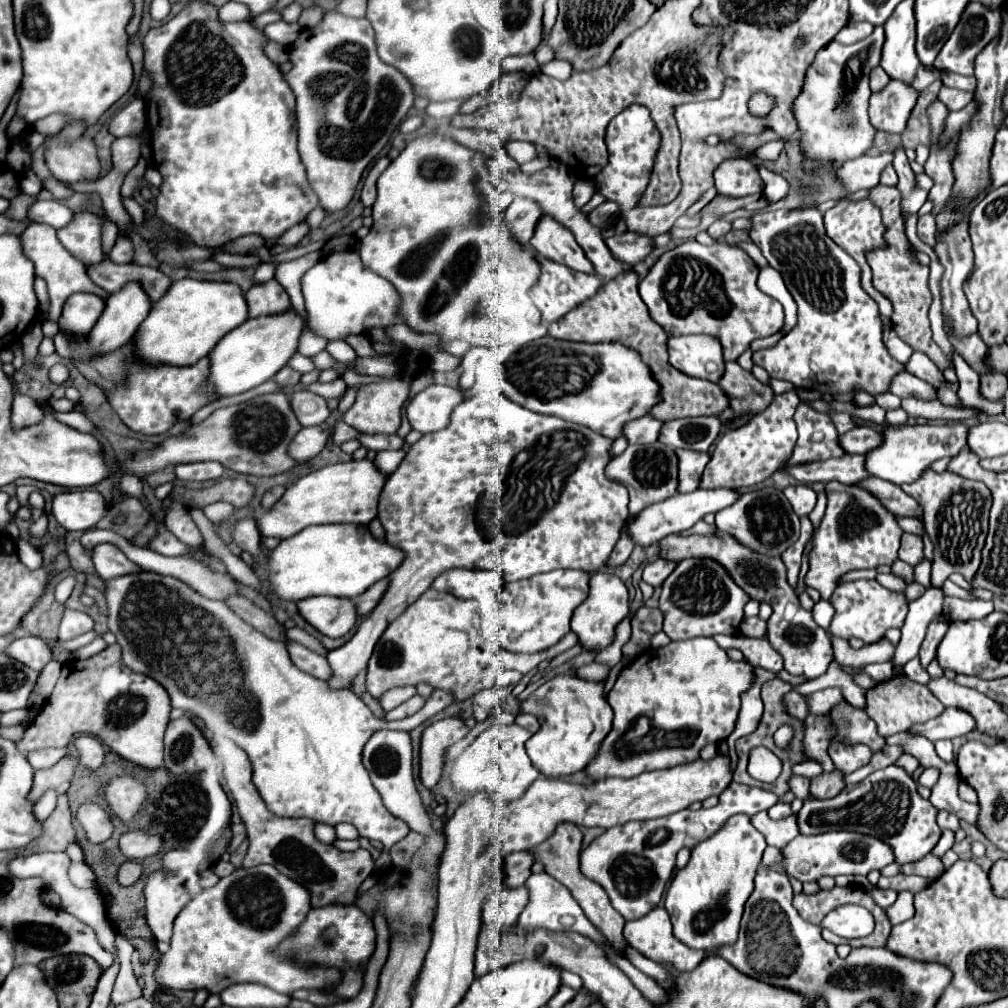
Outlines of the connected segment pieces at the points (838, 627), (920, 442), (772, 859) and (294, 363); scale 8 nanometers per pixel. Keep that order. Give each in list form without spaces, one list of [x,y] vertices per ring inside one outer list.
[[[858,579],[846,585],[838,585],[830,597],[830,603],[836,609],[836,613],[832,617],[828,633],[842,639],[860,637],[864,643],[874,643],[882,639],[886,629],[890,627],[900,629],[904,625],[904,617],[908,611],[906,595],[902,591],[896,593],[882,587],[876,579]]]
[[[950,423],[950,425],[900,425],[890,427],[884,433],[884,443],[876,447],[876,451],[868,451],[866,467],[868,473],[880,479],[886,479],[896,485],[916,481],[922,471],[930,467],[932,461],[940,457],[954,457],[966,445],[966,431],[964,423]]]
[[[767,846],[764,850],[762,857],[762,865],[764,867],[772,867],[772,869],[776,869],[776,871],[780,871],[780,861],[782,860],[782,852],[781,849],[778,849],[773,846]]]
[[[294,353],[294,355],[292,355],[292,359],[288,361],[288,367],[296,369],[296,371],[300,371],[300,373],[310,373],[310,371],[316,371],[316,369],[318,369],[318,367],[314,365],[312,357],[304,357],[304,355],[300,355],[300,353]]]

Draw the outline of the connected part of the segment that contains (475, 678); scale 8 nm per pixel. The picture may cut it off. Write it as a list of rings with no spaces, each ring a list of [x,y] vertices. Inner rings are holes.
[[[428,589],[420,599],[416,599],[398,619],[394,619],[382,633],[374,647],[374,653],[366,669],[366,689],[374,699],[382,693],[418,683],[432,685],[434,689],[444,689],[452,693],[456,703],[466,701],[474,693],[494,685],[496,677],[508,669],[518,669],[522,675],[538,667],[544,659],[554,659],[566,649],[578,643],[576,633],[568,633],[560,643],[546,651],[534,655],[516,655],[504,651],[502,645],[488,641],[484,629],[490,617],[494,617],[498,607],[498,593],[482,595],[480,599],[456,599],[450,593],[438,593]]]

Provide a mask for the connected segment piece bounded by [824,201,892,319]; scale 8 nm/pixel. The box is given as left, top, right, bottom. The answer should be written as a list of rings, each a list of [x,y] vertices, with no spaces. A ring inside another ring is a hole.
[[[842,201],[840,205],[836,205],[832,211],[824,213],[824,223],[826,223],[826,233],[844,249],[848,251],[862,267],[862,285],[866,289],[866,293],[878,301],[880,307],[880,315],[884,315],[886,319],[892,317],[892,303],[886,297],[880,297],[882,293],[874,289],[872,285],[872,269],[866,261],[866,253],[874,251],[874,249],[884,249],[886,247],[886,239],[884,239],[884,223],[880,217],[880,209],[872,203],[872,201],[858,201],[858,203],[850,203],[850,201]]]

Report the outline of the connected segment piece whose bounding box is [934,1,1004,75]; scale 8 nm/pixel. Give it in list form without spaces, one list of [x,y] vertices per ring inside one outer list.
[[[970,1],[968,7],[964,9],[964,15],[960,17],[960,23],[956,25],[956,29],[952,31],[952,35],[948,37],[948,41],[944,43],[942,51],[938,53],[934,67],[940,71],[952,71],[958,75],[972,75],[974,69],[974,57],[1000,35],[1000,25],[1002,25],[1002,7],[996,9],[988,9],[984,7],[984,3],[974,3]]]

